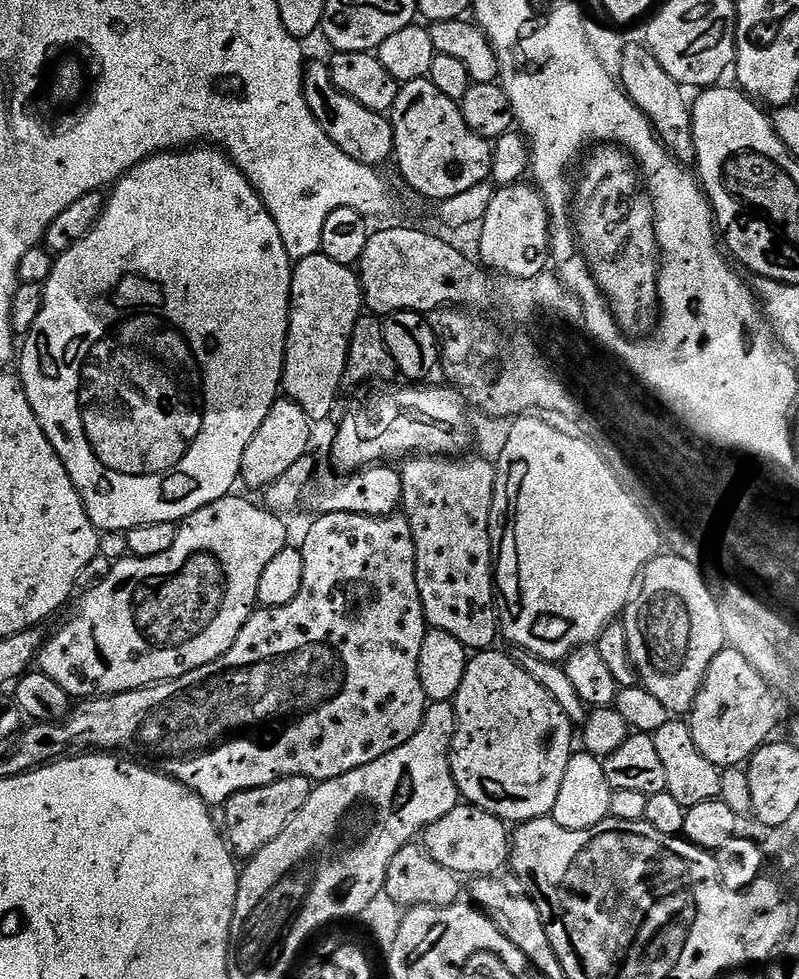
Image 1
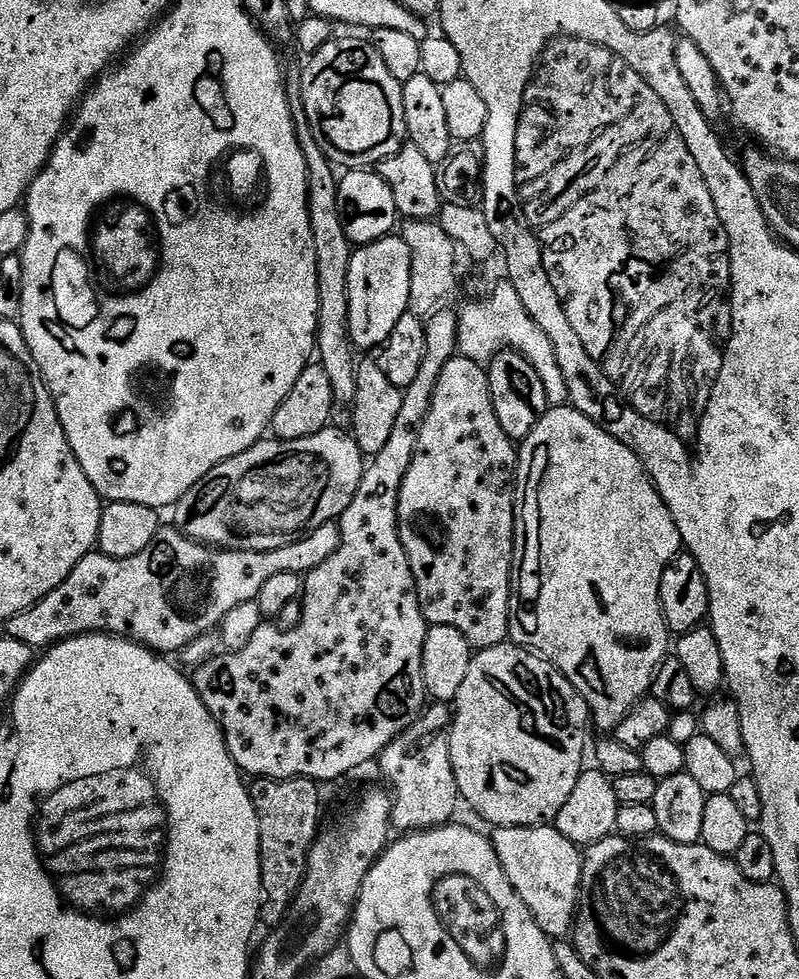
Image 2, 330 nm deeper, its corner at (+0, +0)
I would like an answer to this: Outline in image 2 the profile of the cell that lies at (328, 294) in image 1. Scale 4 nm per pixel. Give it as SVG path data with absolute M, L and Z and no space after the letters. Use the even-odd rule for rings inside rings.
M403 235L383 236L378 242L361 244L353 251L350 258L348 289L350 338L357 349L376 350L390 338L398 318L408 312L411 277L412 251L410 246L406 246Z

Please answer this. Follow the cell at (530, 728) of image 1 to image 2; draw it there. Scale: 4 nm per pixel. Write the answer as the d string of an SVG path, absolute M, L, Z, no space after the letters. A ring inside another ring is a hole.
M505 642L493 648L481 648L470 662L470 671L462 682L462 690L458 690L454 701L452 727L448 733L450 742L450 758L454 766L454 778L460 787L460 794L465 805L469 804L484 820L489 820L492 826L501 828L535 828L555 821L557 814L566 806L566 798L574 790L574 782L578 782L580 773L585 771L584 747L588 744L588 728L590 729L590 713L588 703L574 690L572 683L564 677L553 664L542 656L521 648L511 642Z

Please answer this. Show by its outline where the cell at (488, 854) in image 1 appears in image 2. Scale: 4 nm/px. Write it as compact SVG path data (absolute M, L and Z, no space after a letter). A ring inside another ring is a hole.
M537 826L535 828L501 828L495 829L490 839L498 854L498 862L502 862L502 870L506 870L506 878L514 890L518 890L518 898L526 902L530 914L538 922L538 926L550 938L564 938L572 931L576 923L576 910L580 906L580 883L582 882L581 849L574 842L567 840L554 826Z

